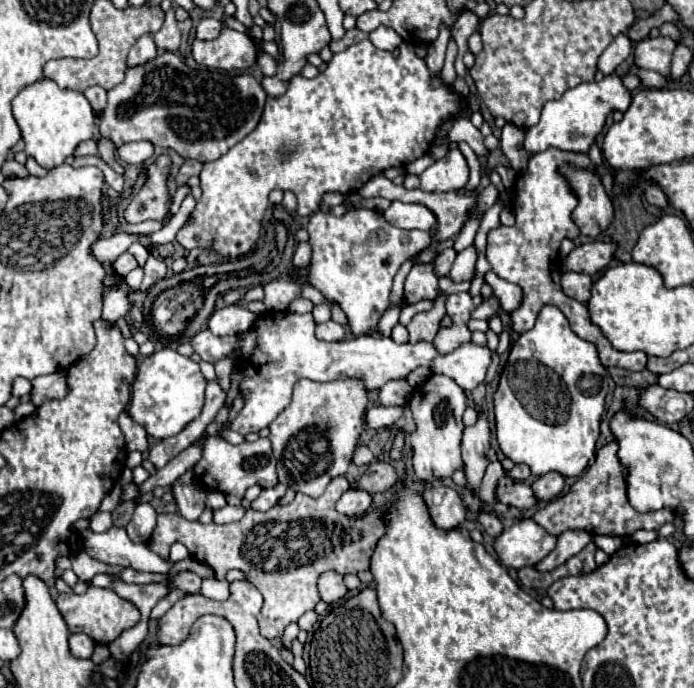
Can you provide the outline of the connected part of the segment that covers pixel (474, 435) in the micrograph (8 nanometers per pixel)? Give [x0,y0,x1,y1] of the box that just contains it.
[461,415,489,493]

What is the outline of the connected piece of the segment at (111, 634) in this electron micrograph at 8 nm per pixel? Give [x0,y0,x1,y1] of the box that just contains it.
[57,585,141,645]

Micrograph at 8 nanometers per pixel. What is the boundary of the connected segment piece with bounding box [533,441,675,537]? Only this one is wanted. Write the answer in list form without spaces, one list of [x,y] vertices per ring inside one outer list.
[[[611,441],[605,447],[597,451],[595,463],[569,487],[569,491],[553,501],[549,501],[545,507],[539,507],[533,515],[533,521],[539,523],[547,533],[559,535],[567,529],[585,529],[591,535],[619,535],[625,537],[637,529],[659,529],[665,523],[675,521],[675,513],[663,509],[653,513],[637,513],[625,493],[625,479],[623,469],[617,461],[617,443]]]

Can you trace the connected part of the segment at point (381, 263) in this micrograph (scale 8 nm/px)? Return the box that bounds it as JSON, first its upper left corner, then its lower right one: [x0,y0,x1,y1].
[307,209,431,335]

